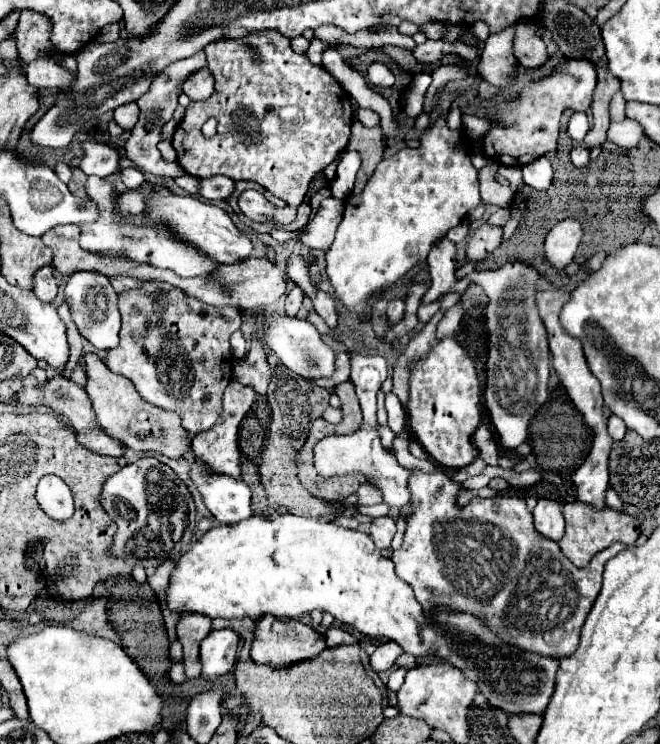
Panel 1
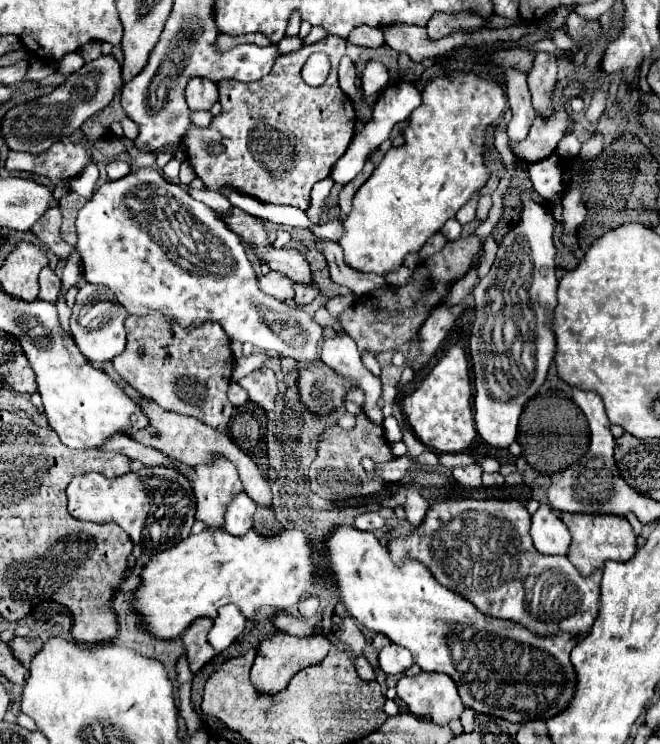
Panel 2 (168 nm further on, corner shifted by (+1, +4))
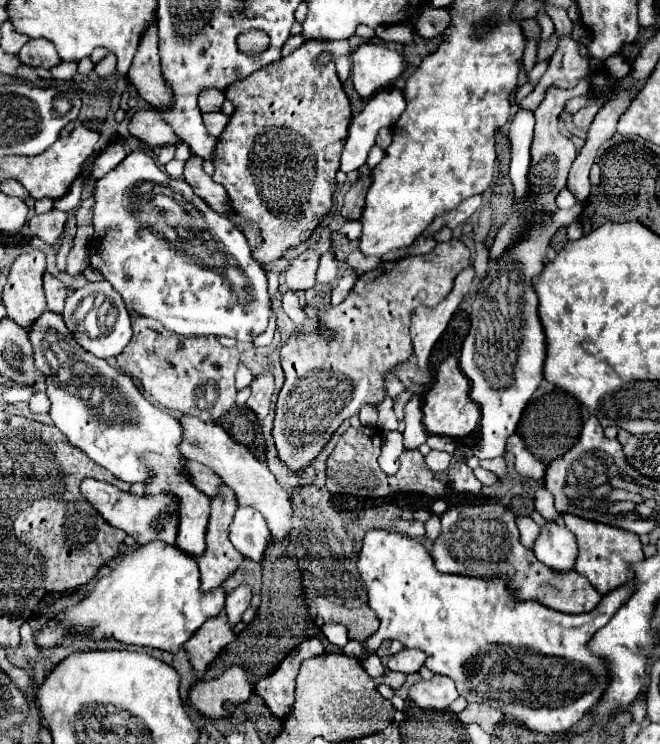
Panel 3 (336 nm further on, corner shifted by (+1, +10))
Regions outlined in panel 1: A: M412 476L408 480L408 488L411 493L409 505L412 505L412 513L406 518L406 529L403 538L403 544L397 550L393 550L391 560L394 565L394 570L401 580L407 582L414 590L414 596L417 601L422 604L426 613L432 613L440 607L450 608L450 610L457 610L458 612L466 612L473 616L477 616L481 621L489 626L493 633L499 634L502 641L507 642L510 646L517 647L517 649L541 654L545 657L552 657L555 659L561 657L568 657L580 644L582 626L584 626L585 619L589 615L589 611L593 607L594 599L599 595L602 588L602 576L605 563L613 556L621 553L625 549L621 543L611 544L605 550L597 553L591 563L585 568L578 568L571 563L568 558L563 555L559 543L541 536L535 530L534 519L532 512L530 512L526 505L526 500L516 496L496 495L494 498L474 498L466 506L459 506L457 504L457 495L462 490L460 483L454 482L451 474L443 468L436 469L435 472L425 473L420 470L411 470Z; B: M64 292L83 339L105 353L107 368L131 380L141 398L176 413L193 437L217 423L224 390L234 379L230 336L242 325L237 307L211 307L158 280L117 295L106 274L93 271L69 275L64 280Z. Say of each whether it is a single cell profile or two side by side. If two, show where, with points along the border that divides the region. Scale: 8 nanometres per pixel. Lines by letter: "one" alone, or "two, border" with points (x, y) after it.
A: one
B: two, border (118, 295), (117, 308), (121, 322), (118, 334), (119, 340), (114, 347), (105, 353)

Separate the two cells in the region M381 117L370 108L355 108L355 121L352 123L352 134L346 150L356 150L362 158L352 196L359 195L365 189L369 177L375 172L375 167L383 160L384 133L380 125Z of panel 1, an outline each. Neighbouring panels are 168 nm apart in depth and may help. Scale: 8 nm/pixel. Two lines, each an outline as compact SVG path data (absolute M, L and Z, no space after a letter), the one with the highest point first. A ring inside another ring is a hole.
M357 106L355 108L355 120L361 122L365 128L374 128L380 126L381 117L370 108L365 109Z
M357 120L352 123L352 134L346 150L356 150L362 158L361 167L358 171L352 196L359 195L365 189L369 177L375 172L375 167L383 160L384 144L382 127L365 128Z

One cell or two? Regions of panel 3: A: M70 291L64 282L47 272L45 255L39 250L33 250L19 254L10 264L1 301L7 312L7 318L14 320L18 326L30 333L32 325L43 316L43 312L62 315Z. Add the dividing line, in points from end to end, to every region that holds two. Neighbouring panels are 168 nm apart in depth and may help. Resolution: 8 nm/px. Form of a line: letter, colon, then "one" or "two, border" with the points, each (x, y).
A: two, border (46, 270), (42, 275), (42, 291), (47, 310)

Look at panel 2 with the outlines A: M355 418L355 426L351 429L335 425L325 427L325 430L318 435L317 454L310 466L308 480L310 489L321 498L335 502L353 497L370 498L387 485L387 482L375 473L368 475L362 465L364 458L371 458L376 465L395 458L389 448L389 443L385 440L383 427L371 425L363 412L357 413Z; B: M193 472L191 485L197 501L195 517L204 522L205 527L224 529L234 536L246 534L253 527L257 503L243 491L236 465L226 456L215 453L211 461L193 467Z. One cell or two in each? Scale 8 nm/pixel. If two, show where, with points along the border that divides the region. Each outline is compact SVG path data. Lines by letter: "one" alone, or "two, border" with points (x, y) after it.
A: one
B: two, border (242, 491), (237, 493), (224, 507), (222, 515), (223, 528)

